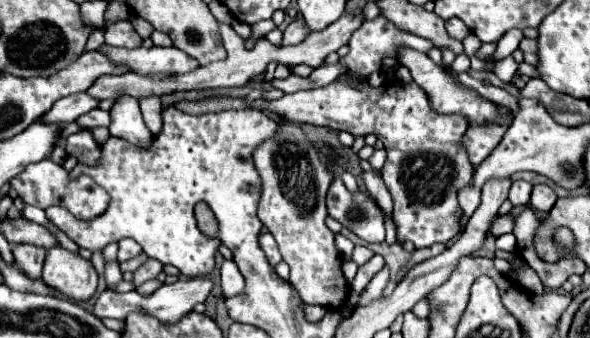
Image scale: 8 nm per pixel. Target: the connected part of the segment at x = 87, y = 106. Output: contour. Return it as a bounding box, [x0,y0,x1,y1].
[39,92,97,124]

